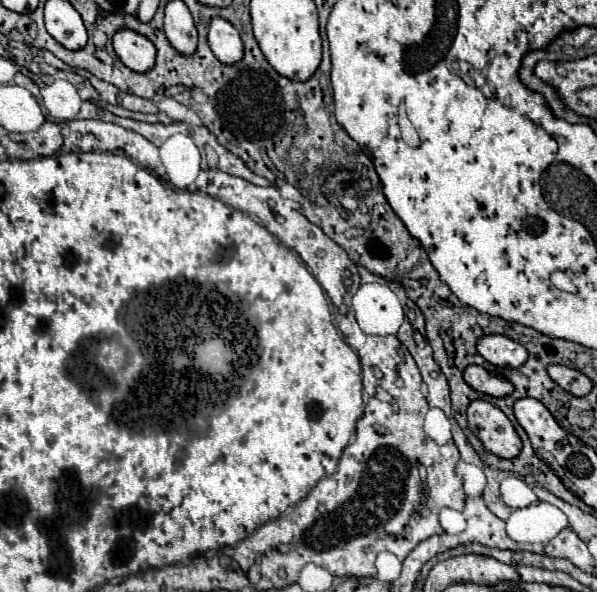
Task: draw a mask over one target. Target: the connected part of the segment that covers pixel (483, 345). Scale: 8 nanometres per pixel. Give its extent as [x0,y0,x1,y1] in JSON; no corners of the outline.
[476,335,528,367]

